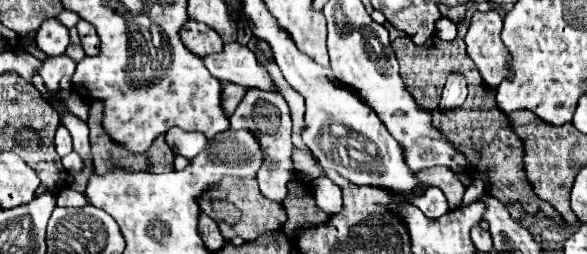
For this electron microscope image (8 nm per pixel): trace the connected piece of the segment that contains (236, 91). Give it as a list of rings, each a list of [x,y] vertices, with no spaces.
[[[221,84],[221,100],[225,100],[225,114],[231,116],[237,108],[237,104],[241,102],[241,98],[245,96],[247,88],[241,88],[237,84]]]

